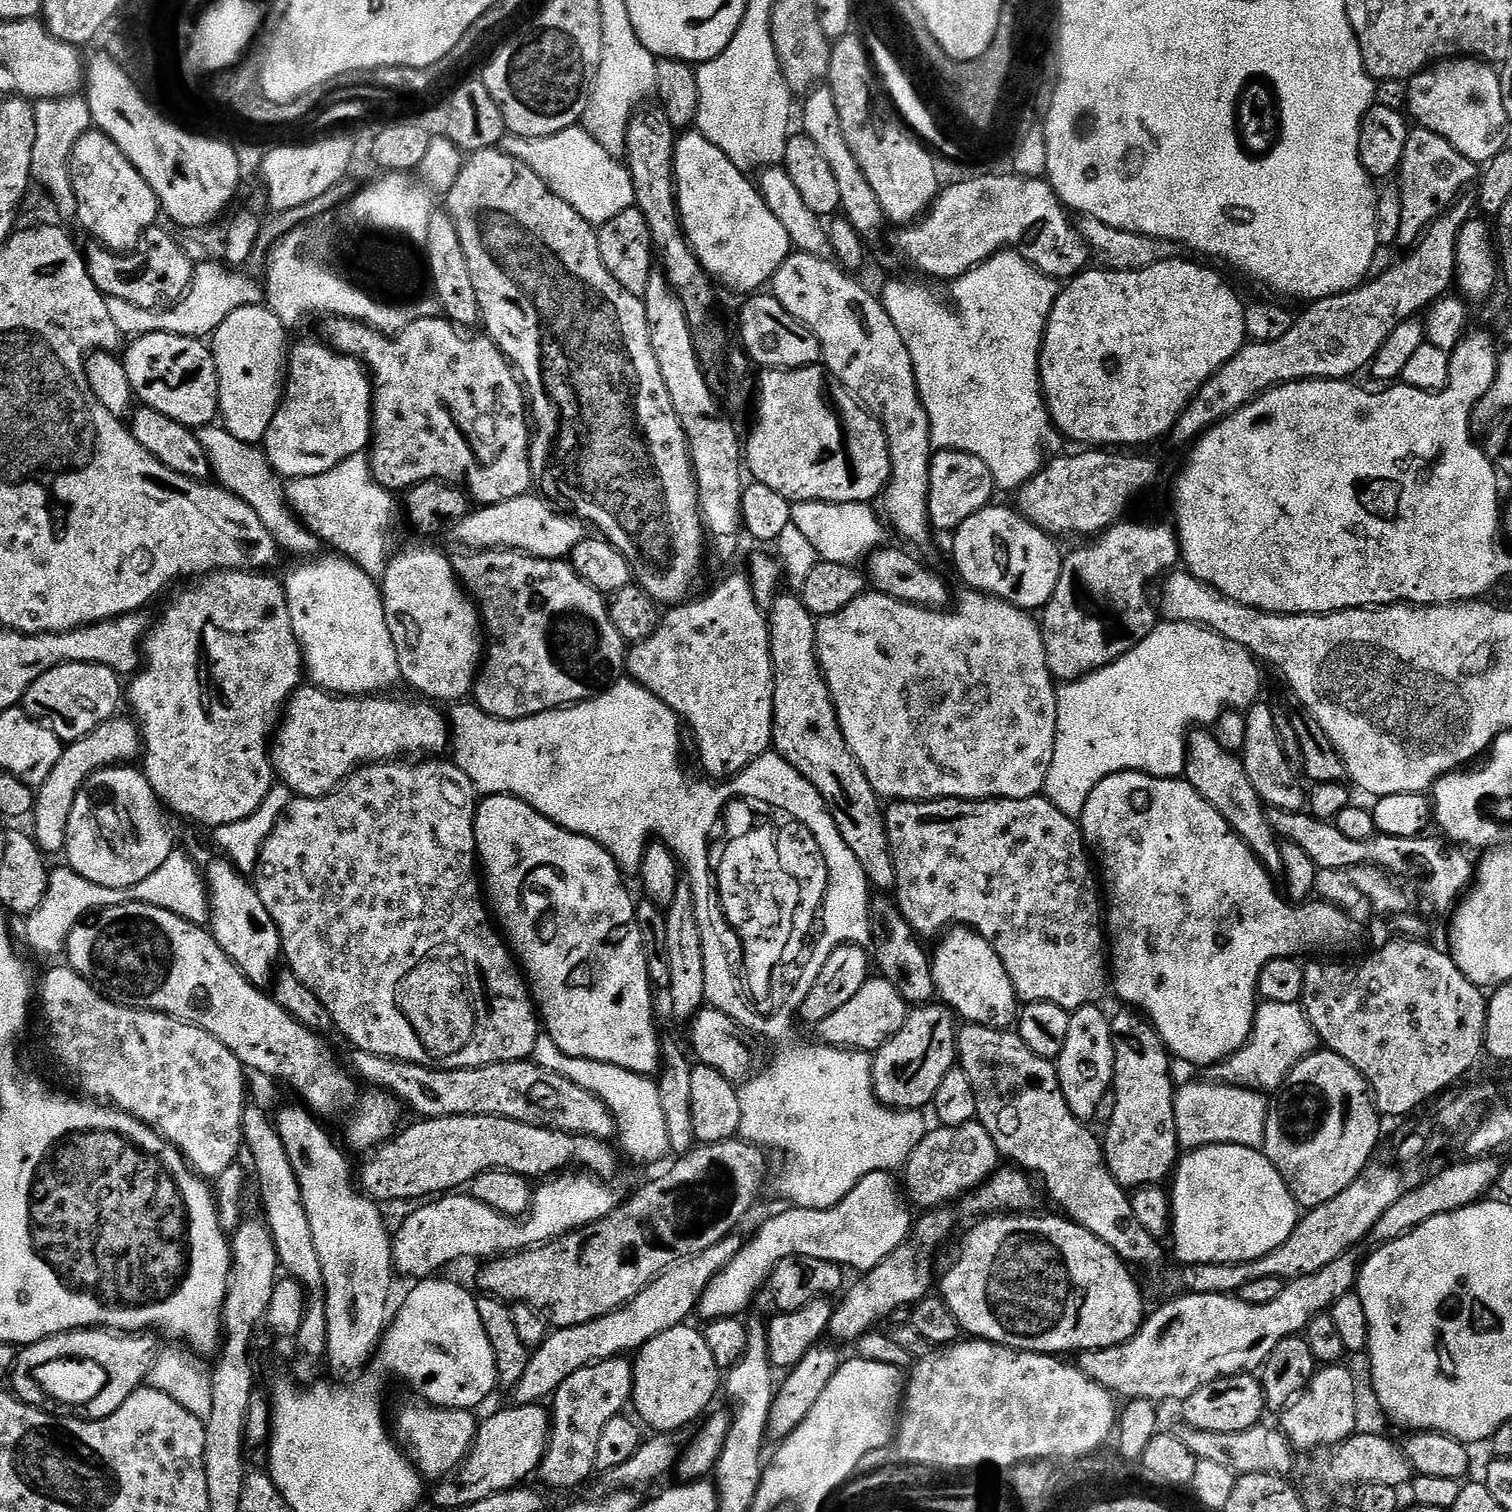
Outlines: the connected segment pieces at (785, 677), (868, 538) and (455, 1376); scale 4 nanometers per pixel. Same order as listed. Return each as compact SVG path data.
M787 595L776 597L772 608L766 612L772 634L772 742L775 751L822 794L834 822L838 822L842 838L846 838L846 846L854 850L862 870L866 870L869 885L881 893L891 893L896 886L896 871L881 797L870 786L840 729L832 695L816 658L817 617L806 610L799 595Z
M793 503L792 522L800 529L817 550L823 561L835 564L857 563L883 545L885 525L881 517L871 509L872 506L862 503Z
M429 1278L419 1281L408 1292L408 1297L400 1304L400 1309L395 1309L394 1315L390 1320L390 1327L384 1333L384 1338L380 1342L380 1347L374 1357L375 1363L380 1363L380 1368L384 1372L389 1372L392 1376L397 1376L400 1380L405 1380L414 1391L417 1392L421 1401L427 1402L437 1408L466 1408L469 1410L479 1409L479 1404L491 1394L497 1391L498 1381L496 1379L496 1363L494 1362L494 1350L490 1346L490 1338L486 1338L486 1330L482 1326L482 1318L478 1318L478 1306L476 1305L477 1297L471 1296L464 1288L459 1288L456 1284L451 1284L444 1278Z

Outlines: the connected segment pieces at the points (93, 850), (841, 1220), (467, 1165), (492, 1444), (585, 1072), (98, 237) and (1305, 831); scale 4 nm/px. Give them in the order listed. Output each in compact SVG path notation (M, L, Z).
M132 766L101 768L84 783L70 810L69 845L80 844L84 851L84 861L78 865L80 875L98 886L111 888L129 888L142 882L142 878L150 878L150 874L154 874L154 870L158 870L158 866L162 866L162 862L166 862L166 858L170 858L174 851L167 818L165 809L157 800L143 771L136 769L135 772Z
M874 1171L866 1176L866 1178L862 1178L859 1180L858 1185L854 1186L854 1190L850 1192L842 1200L840 1203L836 1203L835 1206L830 1208L798 1208L795 1206L790 1206L785 1208L786 1210L774 1215L772 1218L768 1219L758 1230L758 1232L751 1238L750 1242L743 1243L739 1250L739 1254L737 1254L734 1259L730 1261L730 1263L725 1267L722 1271L719 1272L710 1282L710 1286L706 1288L703 1292L703 1296L700 1299L698 1312L699 1315L703 1315L706 1319L705 1321L711 1322L714 1320L724 1319L728 1316L736 1316L740 1314L740 1311L747 1308L748 1304L753 1300L754 1296L759 1292L760 1288L769 1281L771 1274L773 1272L774 1266L777 1265L778 1261L781 1261L784 1258L792 1257L792 1256L800 1256L800 1257L810 1257L821 1259L822 1261L832 1261L835 1264L839 1264L843 1267L850 1267L858 1270L858 1272L865 1272L870 1269L876 1268L880 1265L888 1256L892 1256L893 1253L897 1251L897 1249L903 1247L907 1241L906 1238L911 1235L913 1226L914 1226L914 1216L911 1216L908 1208L910 1209L909 1203L903 1194L899 1179L898 1182L894 1179L895 1175L892 1172L884 1172L884 1171Z
M447 1116L415 1122L408 1129L397 1131L365 1159L369 1160L358 1172L358 1184L371 1199L420 1202L437 1194L452 1194L491 1168L529 1178L551 1178L573 1166L608 1178L616 1168L617 1149L589 1136L571 1136L497 1116Z
M539 1403L521 1404L496 1412L476 1430L476 1441L458 1469L457 1478L445 1478L435 1485L432 1500L440 1508L458 1510L482 1498L490 1498L493 1492L505 1492L523 1485L528 1475L539 1469L544 1452L548 1448L550 1412Z
M541 1034L538 1042L534 1042L530 1059L532 1063L554 1074L570 1078L574 1086L582 1086L582 1090L590 1090L590 1094L606 1102L616 1118L619 1147L622 1152L624 1147L624 1152L630 1159L637 1160L640 1164L660 1164L667 1156L673 1155L670 1133L666 1130L666 1113L662 1111L660 1086L653 1077L622 1070L622 1066L614 1066L610 1062L567 1056L565 1052L558 1050L554 1038L546 1034Z
M89 130L79 138L71 157L71 179L78 200L79 227L84 227L95 243L103 244L111 252L131 253L143 241L144 233L157 223L156 215L161 215L162 205L152 187L103 130Z
M1272 806L1267 809L1267 813L1270 826L1276 831L1277 837L1281 841L1299 846L1319 869L1338 870L1339 868L1371 866L1393 877L1401 876L1404 880L1421 880L1421 910L1419 911L1425 917L1444 915L1447 917L1455 909L1464 893L1472 887L1474 860L1468 857L1471 855L1463 847L1447 839L1427 840L1427 835L1424 834L1414 838L1406 838L1403 834L1396 834L1396 836L1377 834L1368 840L1356 842L1354 838L1346 838L1346 834L1342 834L1342 830L1338 830L1335 823L1319 820L1304 810L1289 810L1284 806Z

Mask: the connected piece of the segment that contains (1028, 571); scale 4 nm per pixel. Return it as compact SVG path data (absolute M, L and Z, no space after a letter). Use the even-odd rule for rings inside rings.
M989 506L978 510L962 526L954 529L952 540L952 560L960 571L969 589L985 592L988 596L997 596L1000 600L1010 602L1025 610L1040 610L1050 602L1054 590L1058 586L1062 551L1055 539L1049 533L1041 530L1037 524L1031 524L1026 517L1021 516L1015 507L996 508Z

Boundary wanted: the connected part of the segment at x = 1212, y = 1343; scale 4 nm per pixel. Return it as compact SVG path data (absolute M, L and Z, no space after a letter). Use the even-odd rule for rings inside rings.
M1353 1250L1342 1254L1342 1258L1334 1258L1330 1266L1318 1270L1318 1274L1310 1274L1306 1278L1298 1278L1285 1283L1282 1294L1274 1298L1274 1302L1266 1302L1266 1306L1250 1306L1250 1302L1242 1302L1239 1295L1229 1294L1187 1294L1177 1295L1176 1300L1168 1300L1157 1312L1149 1311L1140 1329L1132 1339L1113 1348L1100 1348L1096 1352L1081 1352L1078 1356L1078 1367L1094 1382L1115 1394L1125 1396L1128 1400L1187 1400L1194 1390L1227 1376L1243 1376L1255 1373L1264 1367L1266 1358L1270 1358L1270 1350L1278 1346L1282 1338L1299 1336L1308 1323L1320 1312L1328 1312L1342 1294L1353 1291L1356 1280L1360 1277L1362 1256Z

